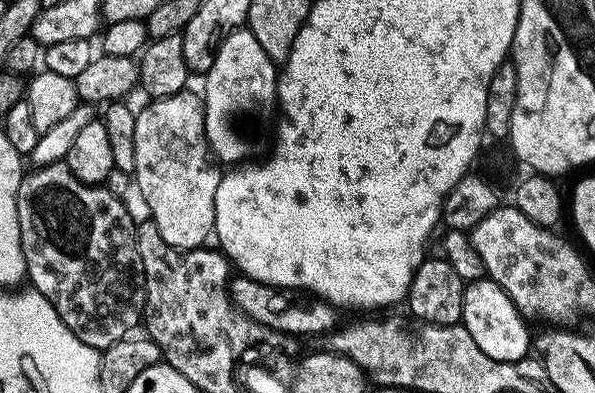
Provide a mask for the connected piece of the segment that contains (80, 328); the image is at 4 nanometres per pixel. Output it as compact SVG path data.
M66 161L24 173L17 196L21 248L27 261L30 285L53 304L57 316L61 316L77 340L85 340L85 344L100 352L128 337L134 331L131 329L142 323L143 305L147 299L143 265L135 243L137 222L131 219L125 202L103 186L90 186L77 180L77 176L69 172Z

